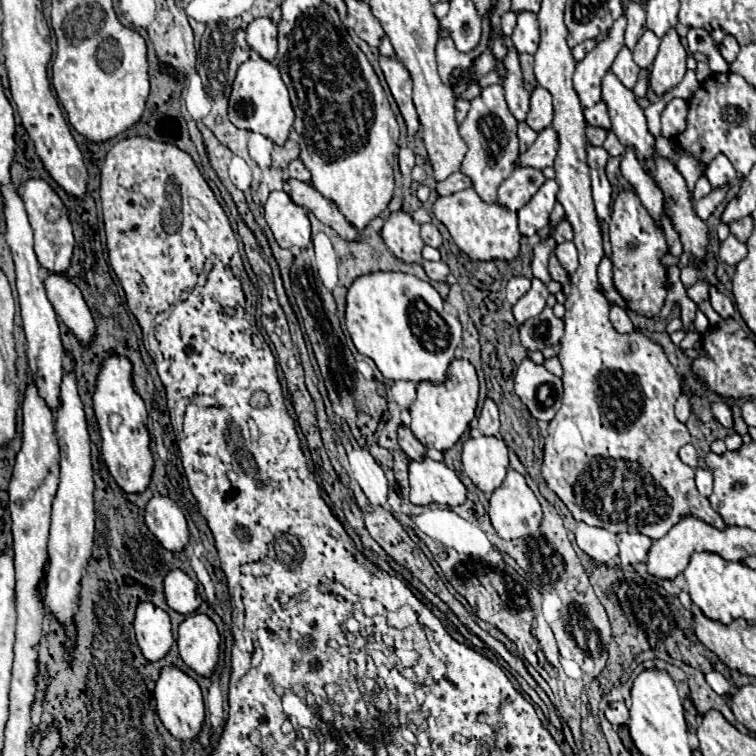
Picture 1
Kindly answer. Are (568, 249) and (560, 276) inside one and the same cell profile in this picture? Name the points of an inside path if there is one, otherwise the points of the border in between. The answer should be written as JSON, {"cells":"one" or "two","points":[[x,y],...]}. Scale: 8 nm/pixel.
{"cells":"two","points":[[554,253],[557,257],[557,260],[561,263],[561,266],[563,266],[563,268],[565,268],[565,270],[567,270],[567,272],[570,275]]}

